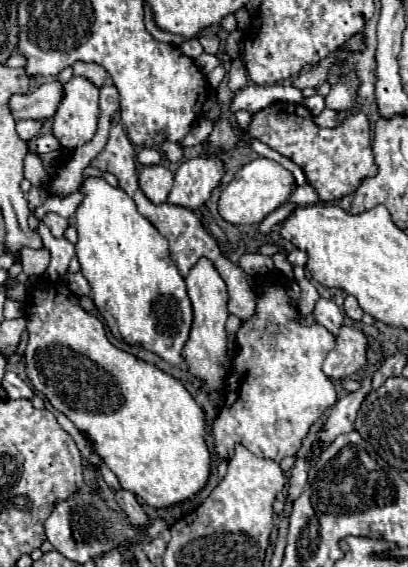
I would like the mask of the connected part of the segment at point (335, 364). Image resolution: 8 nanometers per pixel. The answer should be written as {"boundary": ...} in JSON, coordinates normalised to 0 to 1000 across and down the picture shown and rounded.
{"boundary":[[[846,577],[826,591],[821,612],[806,619],[792,658],[806,668],[846,668],[895,647],[895,591],[870,577]]]}

